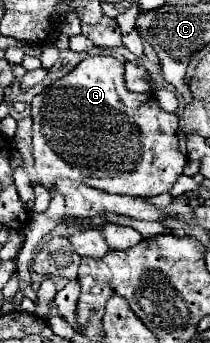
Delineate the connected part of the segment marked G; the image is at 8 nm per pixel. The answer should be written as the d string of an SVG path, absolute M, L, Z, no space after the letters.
M96 54L96 56L86 56L72 72L68 72L64 78L56 80L54 84L50 84L48 88L44 88L38 96L34 96L32 100L32 142L34 142L34 166L40 178L40 184L44 188L52 188L56 184L56 178L68 178L68 180L78 180L82 184L88 184L92 188L98 188L102 192L108 194L124 194L124 196L148 198L170 192L174 182L178 180L178 176L182 174L184 166L186 166L186 156L180 152L178 148L178 116L160 110L154 94L136 94L130 92L126 88L124 82L124 64L114 58L114 56L104 56L104 54Z

